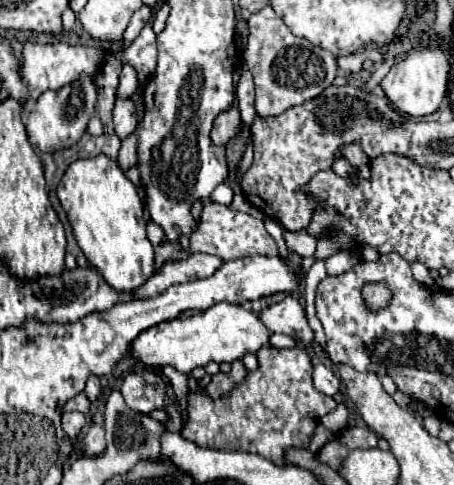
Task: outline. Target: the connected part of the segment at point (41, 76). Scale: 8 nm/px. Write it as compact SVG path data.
M26 42L22 48L22 80L30 90L30 96L36 100L46 90L62 88L80 78L82 72L96 74L104 60L104 52L92 46L68 46L64 42L58 44L34 44Z

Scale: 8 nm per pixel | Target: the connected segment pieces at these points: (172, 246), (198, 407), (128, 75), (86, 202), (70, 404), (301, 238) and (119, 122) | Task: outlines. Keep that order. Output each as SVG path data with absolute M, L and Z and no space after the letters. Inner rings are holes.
M164 240L162 244L156 246L156 268L160 268L166 260L178 260L178 258L186 258L188 252L182 250L180 242L170 242L170 240Z
M300 344L296 348L262 348L262 352L256 352L258 358L258 370L250 372L248 378L238 384L228 396L220 400L210 400L206 392L192 392L188 396L188 422L182 428L182 438L204 446L204 448L216 448L216 450L240 450L240 452L250 452L258 454L278 466L284 464L284 450L288 446L300 446L306 448L308 440L318 426L320 418L336 408L336 402L332 396L326 396L318 392L312 384L312 362Z
M124 64L122 66L122 74L120 74L120 86L118 86L118 96L130 96L136 92L138 88L138 76L136 76L136 70L134 66L130 64Z
M106 154L72 162L56 194L90 264L116 290L134 290L154 274L154 246L146 236L142 200L118 162Z
M80 392L78 396L74 396L72 400L68 400L68 402L62 406L62 412L72 412L72 410L82 412L82 414L88 414L88 410L90 410L90 402L88 402L88 398L86 398L84 392Z
M286 230L284 232L284 240L286 240L288 248L292 252L300 254L300 256L312 256L314 254L316 240L310 234L306 234L304 230L302 232L290 232L290 230Z
M116 98L114 102L114 126L116 134L120 138L126 138L136 130L138 118L136 118L136 106L132 98Z

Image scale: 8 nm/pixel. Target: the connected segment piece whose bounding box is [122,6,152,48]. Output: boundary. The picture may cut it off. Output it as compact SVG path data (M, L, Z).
M142 6L138 12L134 12L134 16L130 18L130 24L128 24L126 32L124 32L124 38L122 38L124 48L128 48L128 46L138 38L140 30L142 30L150 20L152 20L152 8Z

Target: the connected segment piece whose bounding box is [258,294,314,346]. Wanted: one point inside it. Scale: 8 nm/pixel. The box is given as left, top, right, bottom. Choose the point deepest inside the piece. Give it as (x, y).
(287, 317)

